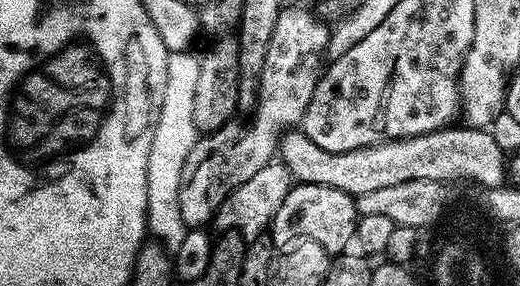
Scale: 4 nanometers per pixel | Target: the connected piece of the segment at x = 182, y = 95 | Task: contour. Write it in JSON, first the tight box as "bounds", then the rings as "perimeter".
{"bounds":[146,50,200,254],"perimeter":[[[190,50],[170,53],[170,57],[168,58],[168,82],[164,86],[164,98],[162,99],[162,105],[160,106],[158,125],[154,131],[154,137],[152,138],[152,150],[148,150],[148,206],[146,207],[146,227],[149,235],[171,254],[180,246],[180,242],[184,242],[184,234],[188,230],[187,224],[185,224],[185,222],[183,222],[180,218],[180,174],[184,170],[184,162],[188,158],[188,154],[192,150],[192,146],[200,139],[200,133],[194,124],[194,119],[192,118],[192,105],[194,95],[196,94],[196,77],[200,74],[200,66],[198,65],[199,57],[197,55],[193,56],[192,53],[193,51]]]}

